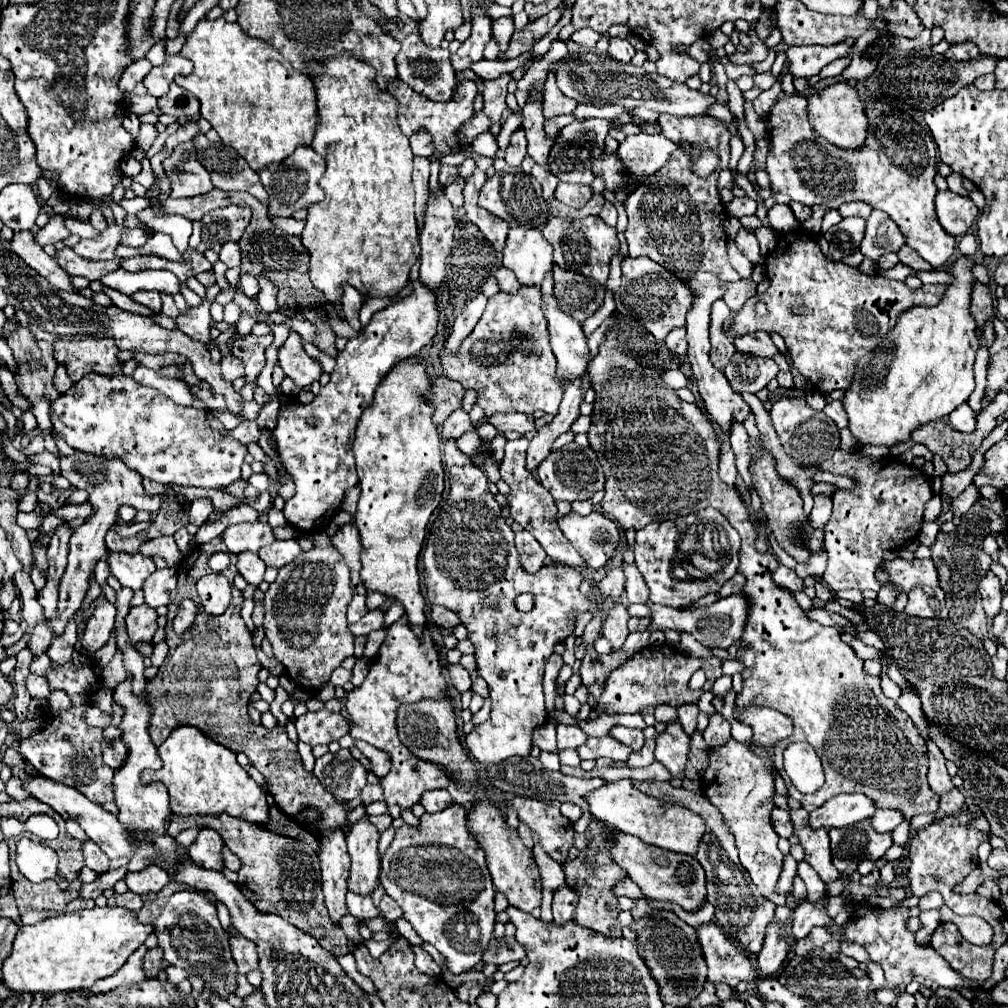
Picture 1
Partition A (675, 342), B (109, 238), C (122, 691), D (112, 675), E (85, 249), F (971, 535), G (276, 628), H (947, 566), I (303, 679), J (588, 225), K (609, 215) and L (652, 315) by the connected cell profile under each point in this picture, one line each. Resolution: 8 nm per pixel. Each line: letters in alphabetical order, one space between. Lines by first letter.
A
B E
C
D
F H
G I
J
K
L

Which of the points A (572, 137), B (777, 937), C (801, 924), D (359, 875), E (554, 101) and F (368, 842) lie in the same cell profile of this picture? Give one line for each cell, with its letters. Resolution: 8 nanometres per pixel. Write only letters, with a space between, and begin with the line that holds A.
A
B
C
D F
E

